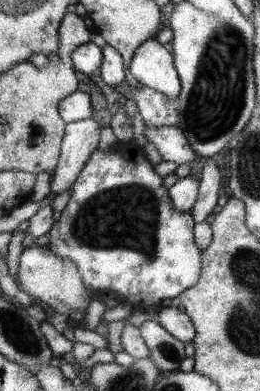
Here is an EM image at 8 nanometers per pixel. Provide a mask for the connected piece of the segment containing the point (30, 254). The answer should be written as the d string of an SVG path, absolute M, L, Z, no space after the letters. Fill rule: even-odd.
M32 244L23 249L20 261L18 261L17 278L19 288L28 295L28 299L32 299L31 296L33 295L64 317L68 318L77 309L79 311L86 310L90 305L91 293L84 285L78 266L66 258L59 257L46 246Z

